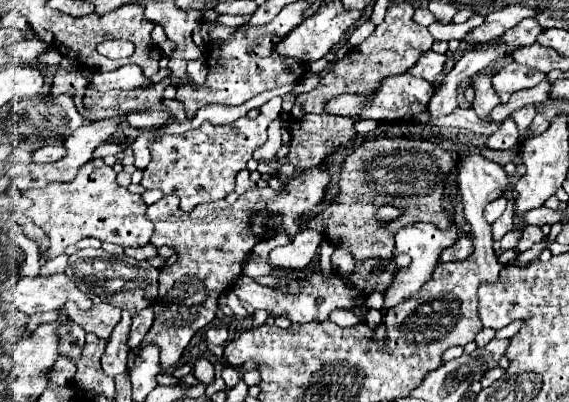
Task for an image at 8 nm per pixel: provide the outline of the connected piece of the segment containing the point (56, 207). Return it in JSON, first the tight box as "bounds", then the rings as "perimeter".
{"bounds":[24,160,153,258],"perimeter":[[[91,160],[85,166],[81,166],[75,180],[71,180],[71,182],[51,184],[45,188],[29,189],[24,192],[24,195],[32,200],[32,206],[28,209],[27,215],[33,220],[33,224],[43,228],[43,232],[51,240],[51,248],[47,252],[49,258],[59,256],[69,244],[77,244],[83,238],[97,238],[101,242],[117,244],[123,248],[127,248],[127,246],[137,248],[137,246],[149,244],[149,238],[153,234],[153,222],[145,214],[147,204],[143,202],[143,198],[139,194],[131,194],[127,188],[119,186],[115,182],[115,176],[117,174],[113,172],[113,168],[105,166],[103,160]]]}

